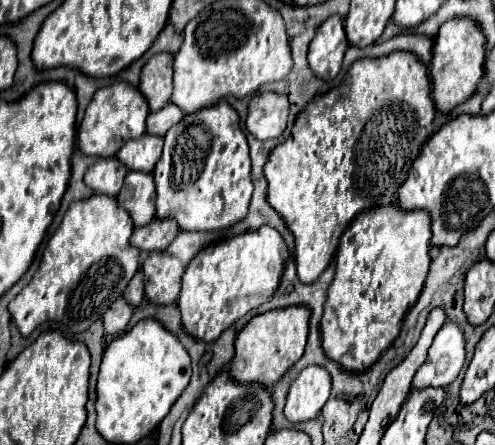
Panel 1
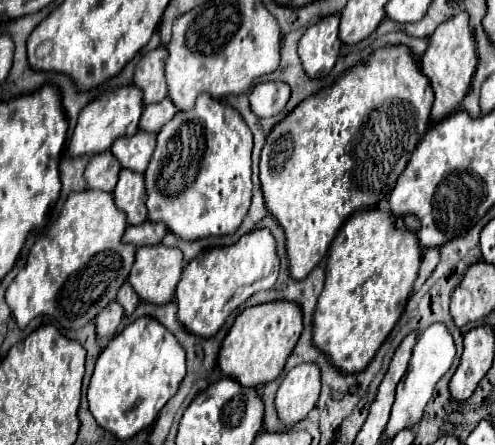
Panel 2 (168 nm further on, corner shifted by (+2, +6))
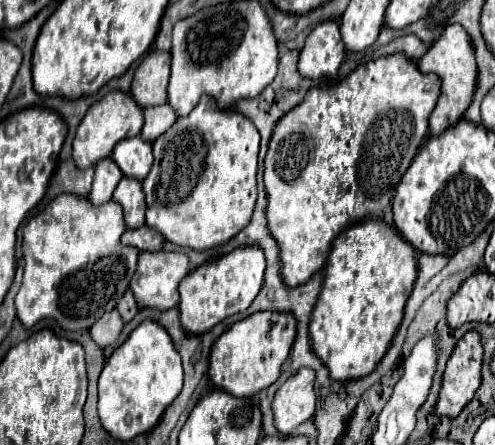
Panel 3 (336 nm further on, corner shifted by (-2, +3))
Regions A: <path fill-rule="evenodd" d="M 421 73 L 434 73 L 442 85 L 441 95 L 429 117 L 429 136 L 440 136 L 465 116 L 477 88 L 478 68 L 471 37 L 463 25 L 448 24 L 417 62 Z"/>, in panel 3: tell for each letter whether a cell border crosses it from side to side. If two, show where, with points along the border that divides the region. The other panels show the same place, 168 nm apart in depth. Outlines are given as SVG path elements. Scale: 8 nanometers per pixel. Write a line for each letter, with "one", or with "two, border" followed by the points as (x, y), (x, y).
A: one

